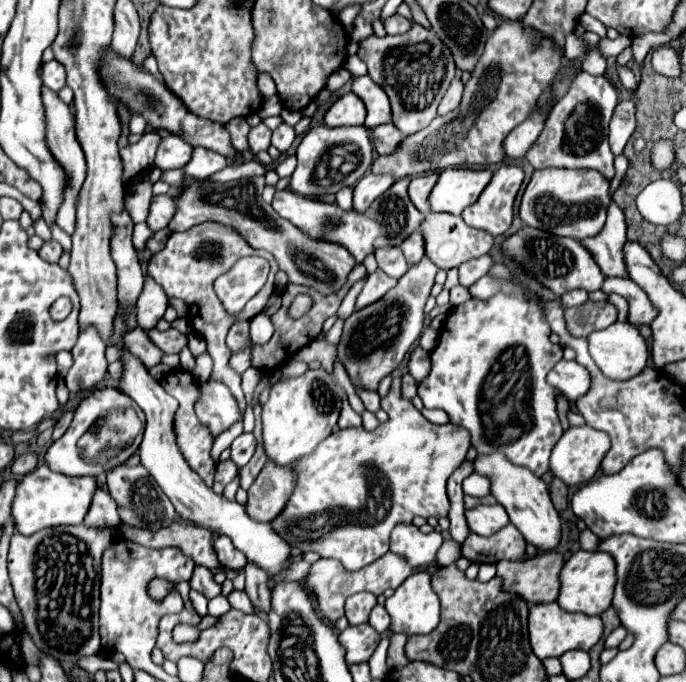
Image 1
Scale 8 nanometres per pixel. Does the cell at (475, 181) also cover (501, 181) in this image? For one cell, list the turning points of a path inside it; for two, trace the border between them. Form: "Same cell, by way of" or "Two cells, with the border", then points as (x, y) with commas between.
Two cells, with the border (462, 215), (462, 212), (468, 206), (471, 206), (478, 200), (483, 189), (490, 183), (493, 173)

